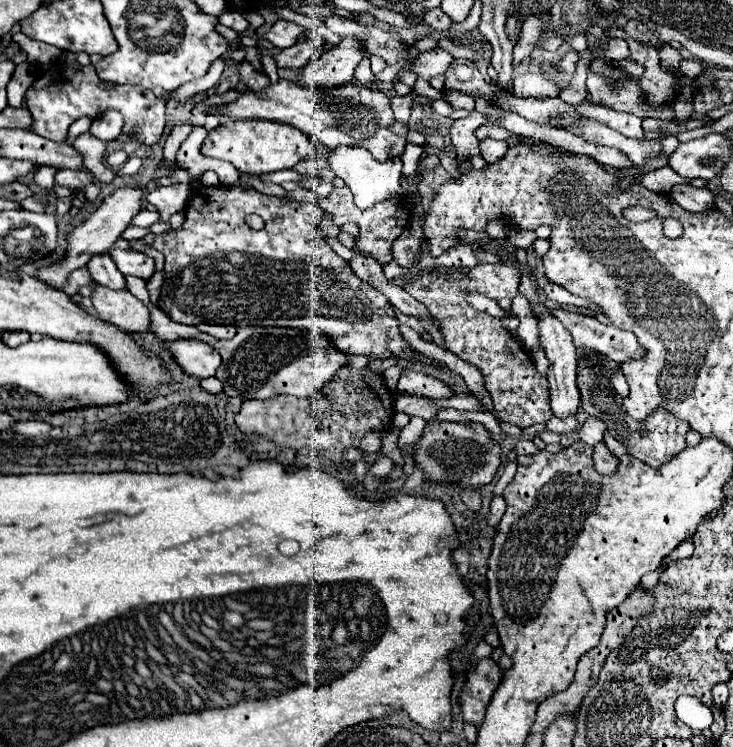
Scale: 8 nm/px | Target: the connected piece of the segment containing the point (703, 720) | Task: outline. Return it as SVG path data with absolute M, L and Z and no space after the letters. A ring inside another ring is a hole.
M679 696L679 700L675 702L675 712L677 712L679 720L685 722L689 728L705 730L713 722L711 710L693 696Z

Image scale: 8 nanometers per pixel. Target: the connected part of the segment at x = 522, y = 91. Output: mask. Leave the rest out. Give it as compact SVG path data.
M525 72L513 78L515 96L533 96L533 98L557 98L559 86L555 80L545 78L541 72Z

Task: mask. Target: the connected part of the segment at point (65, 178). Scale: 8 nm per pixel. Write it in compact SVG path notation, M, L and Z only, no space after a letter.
M59 170L57 176L55 176L55 182L59 186L65 186L65 188L71 188L71 190L83 190L87 188L89 184L93 184L93 176L91 172L73 172L73 170Z

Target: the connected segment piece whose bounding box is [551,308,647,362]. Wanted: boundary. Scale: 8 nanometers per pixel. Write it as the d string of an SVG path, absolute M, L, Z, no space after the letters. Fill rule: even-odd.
M557 308L551 314L569 330L575 348L597 350L615 362L647 356L647 350L639 344L635 334L619 330L611 324L601 324L595 316L569 312L565 308Z

